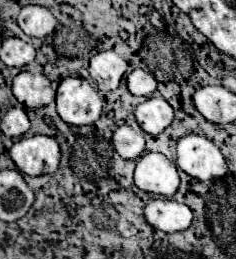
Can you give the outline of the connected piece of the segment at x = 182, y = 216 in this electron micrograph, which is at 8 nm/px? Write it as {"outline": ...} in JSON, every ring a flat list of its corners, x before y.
{"outline":[[151,199,151,201,147,201,143,207,143,217,151,227,161,229,165,233,183,231,193,221,191,209,183,203,173,201,173,199]]}

